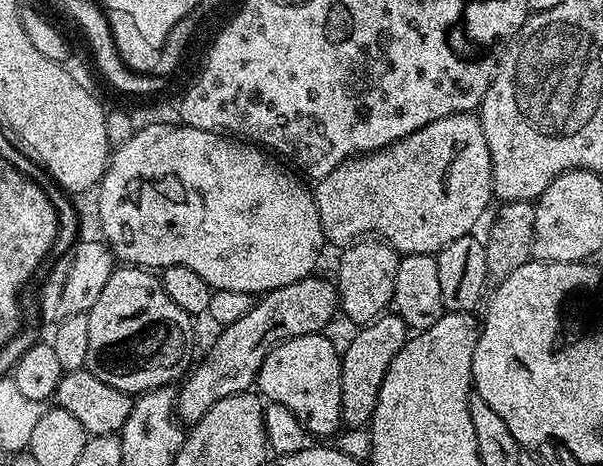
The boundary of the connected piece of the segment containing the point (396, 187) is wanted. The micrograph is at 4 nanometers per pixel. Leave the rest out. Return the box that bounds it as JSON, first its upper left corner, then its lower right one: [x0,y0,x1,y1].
[313,112,492,254]

